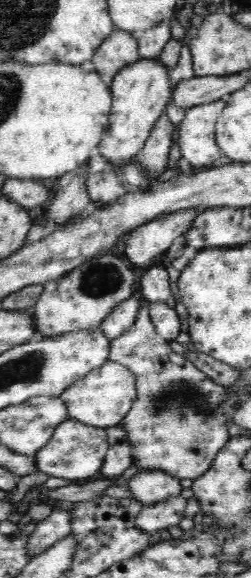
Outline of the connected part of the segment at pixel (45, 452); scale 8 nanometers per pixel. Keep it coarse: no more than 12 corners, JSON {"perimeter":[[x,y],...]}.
{"perimeter":[[62,421],[36,453],[40,471],[94,479],[108,449],[105,428]]}

